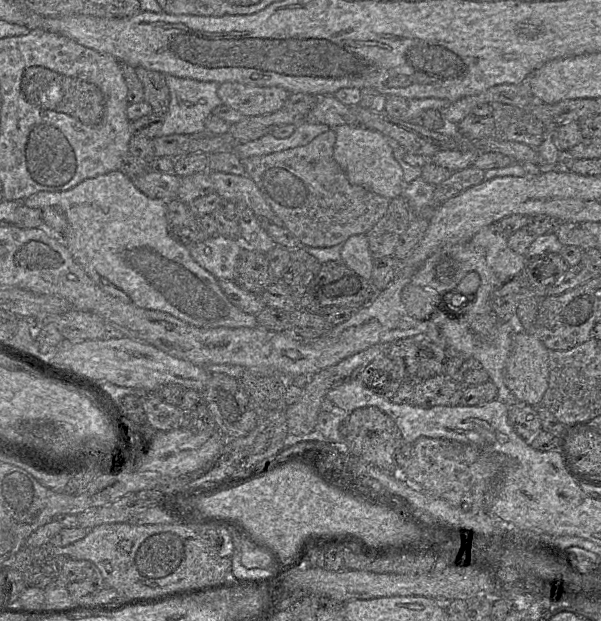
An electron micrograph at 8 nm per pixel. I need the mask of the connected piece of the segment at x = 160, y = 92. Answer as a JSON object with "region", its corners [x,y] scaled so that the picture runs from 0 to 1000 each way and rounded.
{"region":[[[236,108],[225,110],[240,140],[240,164],[253,174],[253,184],[273,188],[283,166],[283,147],[273,119]]]}

